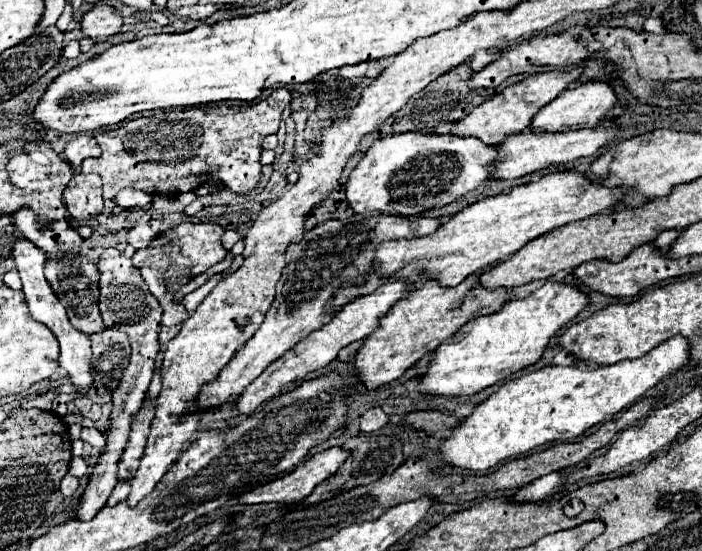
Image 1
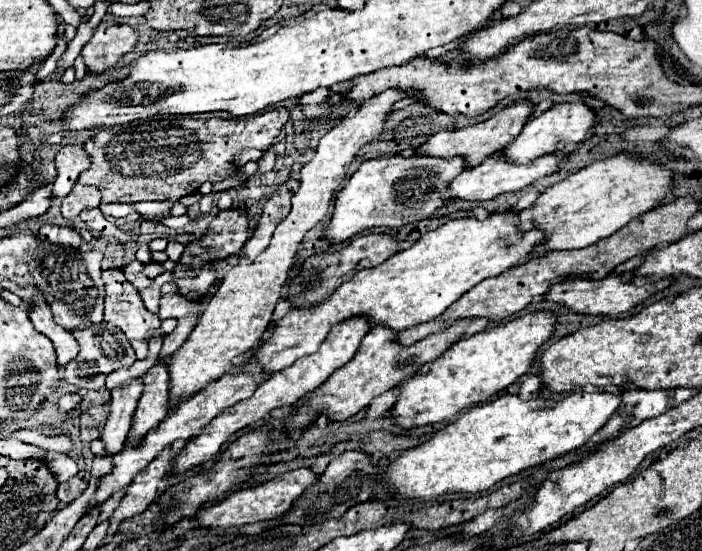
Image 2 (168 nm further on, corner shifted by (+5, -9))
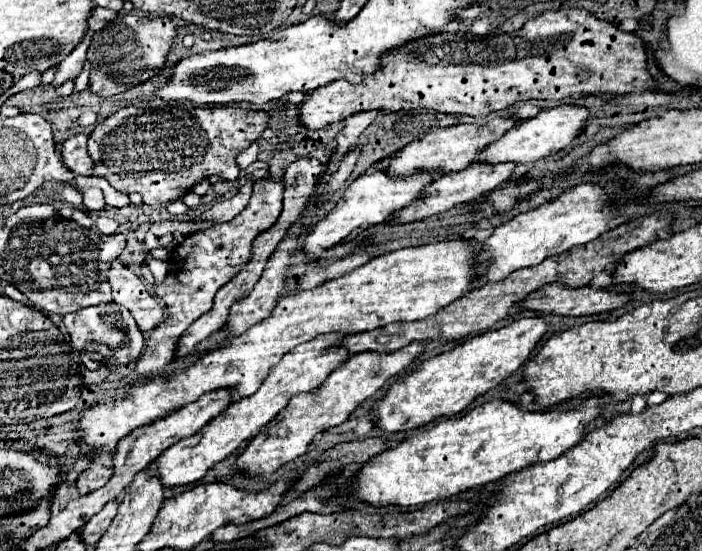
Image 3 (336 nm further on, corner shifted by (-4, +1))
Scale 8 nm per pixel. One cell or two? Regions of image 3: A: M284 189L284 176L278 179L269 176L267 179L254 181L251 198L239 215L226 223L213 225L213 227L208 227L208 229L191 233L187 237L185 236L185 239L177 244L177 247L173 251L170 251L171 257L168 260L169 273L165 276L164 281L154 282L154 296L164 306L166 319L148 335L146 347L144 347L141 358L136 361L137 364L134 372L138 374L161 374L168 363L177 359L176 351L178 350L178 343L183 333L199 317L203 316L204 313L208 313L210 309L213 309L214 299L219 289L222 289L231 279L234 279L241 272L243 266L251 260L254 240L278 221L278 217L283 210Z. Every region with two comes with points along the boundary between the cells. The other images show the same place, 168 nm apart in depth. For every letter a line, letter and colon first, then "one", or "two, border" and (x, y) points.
A: one

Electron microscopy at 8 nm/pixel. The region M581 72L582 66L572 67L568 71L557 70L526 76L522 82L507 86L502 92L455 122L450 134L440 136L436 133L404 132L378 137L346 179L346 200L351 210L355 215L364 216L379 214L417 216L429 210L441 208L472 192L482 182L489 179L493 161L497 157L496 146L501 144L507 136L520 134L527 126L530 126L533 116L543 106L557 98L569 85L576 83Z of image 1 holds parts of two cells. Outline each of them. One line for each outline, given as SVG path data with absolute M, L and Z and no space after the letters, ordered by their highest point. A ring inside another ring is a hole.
M582 66L572 67L568 71L542 72L526 76L522 82L507 86L502 92L480 104L465 117L455 122L451 134L461 138L475 137L487 146L498 146L507 136L520 134L530 126L531 119L543 106L557 98L563 90L576 83L582 72Z
M422 132L393 133L378 137L346 179L346 200L355 215L423 215L424 212L452 203L488 180L495 157L497 148L487 146L475 137L461 138L451 133L440 136Z

